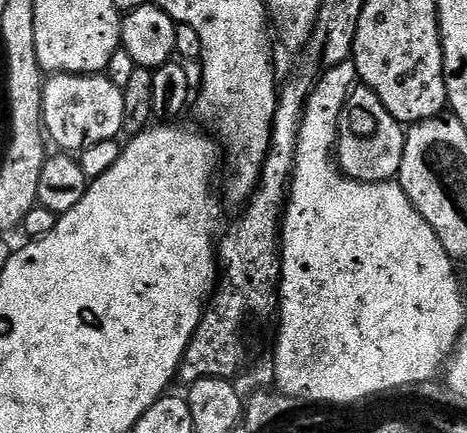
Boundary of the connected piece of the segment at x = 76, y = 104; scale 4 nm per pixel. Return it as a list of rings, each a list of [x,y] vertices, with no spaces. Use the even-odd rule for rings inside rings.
[[[105,73],[52,74],[42,88],[42,125],[49,141],[59,151],[78,152],[122,134],[124,96],[122,87],[112,84]]]

